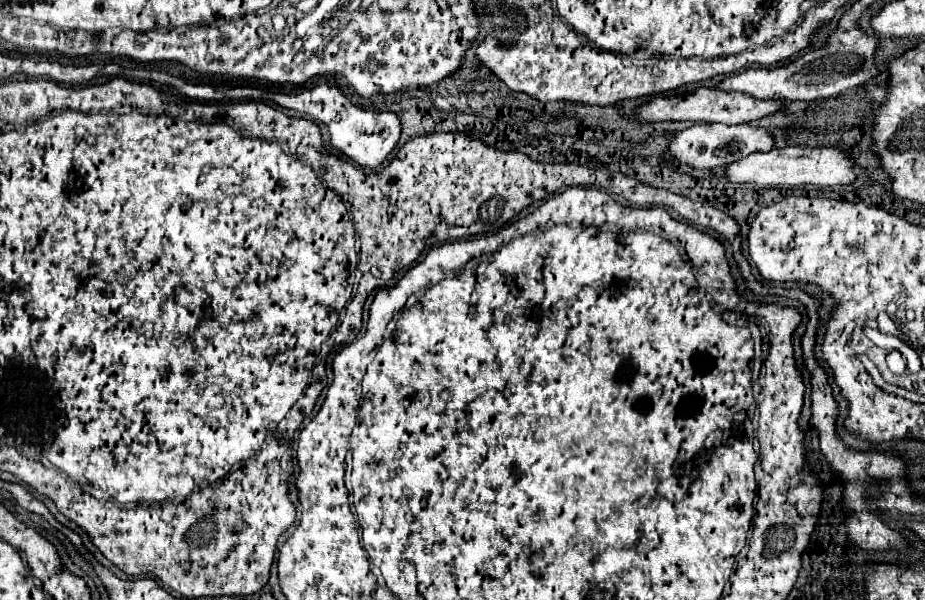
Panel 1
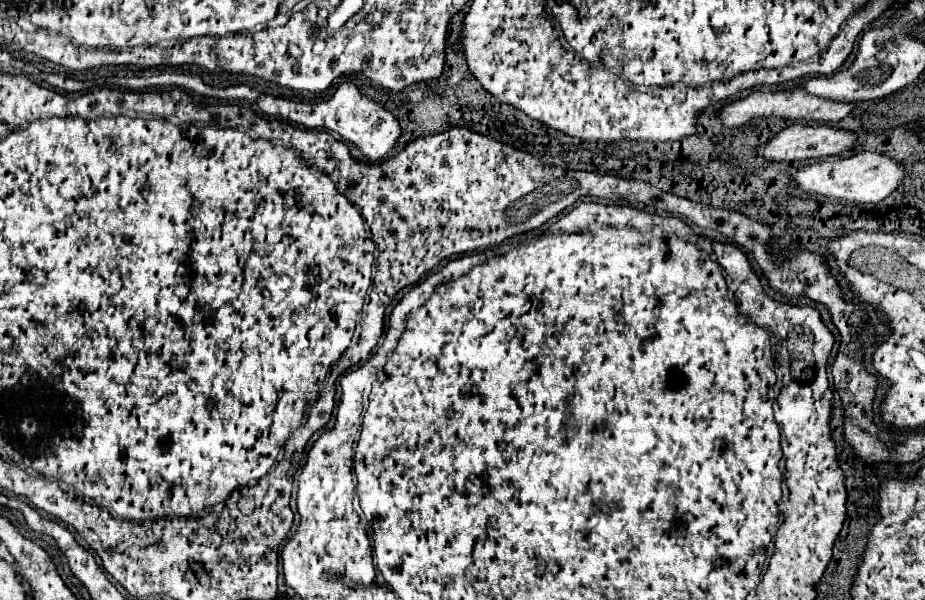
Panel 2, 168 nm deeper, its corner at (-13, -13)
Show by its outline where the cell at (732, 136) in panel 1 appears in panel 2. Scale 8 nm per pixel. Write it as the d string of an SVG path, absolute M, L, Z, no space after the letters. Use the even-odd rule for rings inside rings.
M792 125L782 131L778 131L772 139L768 139L764 145L756 147L756 155L766 161L804 161L804 159L822 159L830 155L840 155L854 147L854 133L842 131L836 127L826 125Z

